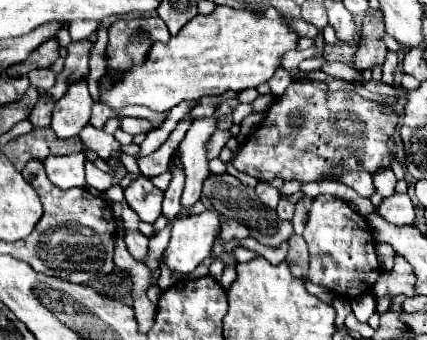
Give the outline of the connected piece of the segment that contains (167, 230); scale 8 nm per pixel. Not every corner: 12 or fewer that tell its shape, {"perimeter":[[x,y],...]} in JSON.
{"perimeter":[[167,225],[149,241],[144,264],[151,270],[170,239],[172,225]]}

